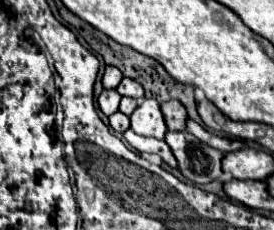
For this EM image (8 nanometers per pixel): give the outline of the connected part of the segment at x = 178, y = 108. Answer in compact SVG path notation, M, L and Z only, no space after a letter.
M167 101L161 103L161 111L167 123L169 131L185 131L185 119L187 119L187 111L179 101Z

